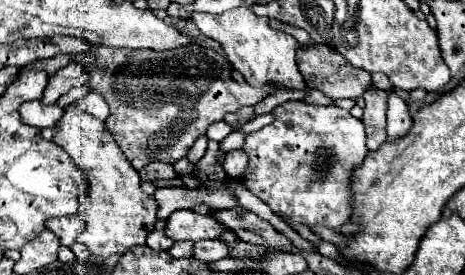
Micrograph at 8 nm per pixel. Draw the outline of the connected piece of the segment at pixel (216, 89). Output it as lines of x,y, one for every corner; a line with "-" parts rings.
198,41
168,51
152,51
152,49
130,51
130,49
110,49
102,45
90,45
90,53
84,53
82,57
50,57
50,61
38,61
38,65
28,65
24,71
38,69
44,71
48,77
52,77
56,75
56,71
60,71
72,61
78,61
86,69
88,87
100,93
110,105
110,117
106,119
106,129
110,131
116,145
122,149
124,157
132,163
136,171
140,171
144,165
152,161
176,163
178,159
186,157
188,149
194,145
194,141
200,135
206,135
208,125
222,121
226,113
236,113
244,105
260,103
262,99
266,99
278,89
276,85
252,87
248,83
236,83
230,75
232,67
228,59
216,49
210,49

